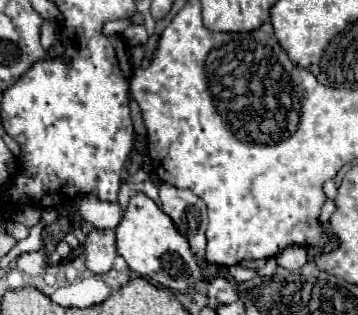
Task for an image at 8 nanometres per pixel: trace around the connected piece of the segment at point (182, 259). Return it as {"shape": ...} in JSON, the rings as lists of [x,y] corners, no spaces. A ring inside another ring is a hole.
{"shape":[[[136,192],[130,198],[114,232],[116,252],[124,256],[128,266],[142,278],[162,284],[164,288],[170,288],[174,292],[194,292],[196,284],[208,278],[208,274],[200,270],[200,266],[196,266],[196,258],[192,258],[188,240],[178,234],[174,222],[156,206],[156,202],[142,192]]]}

